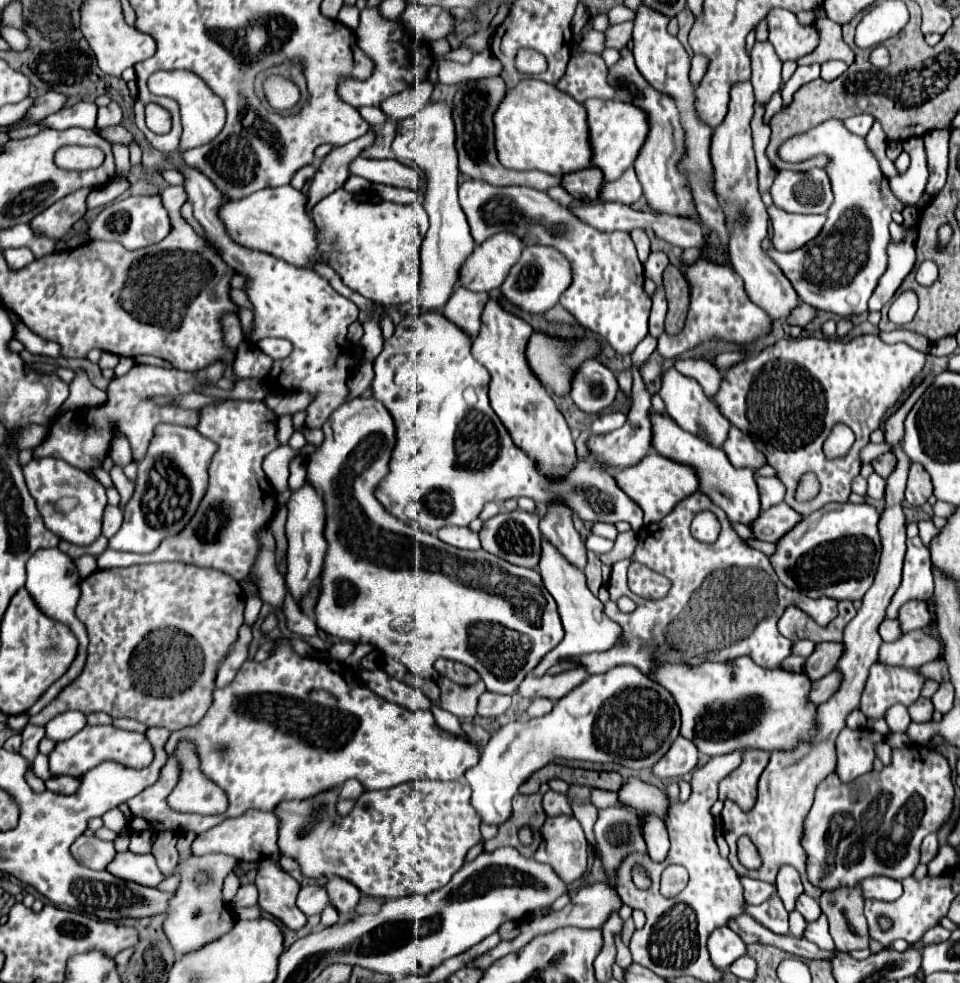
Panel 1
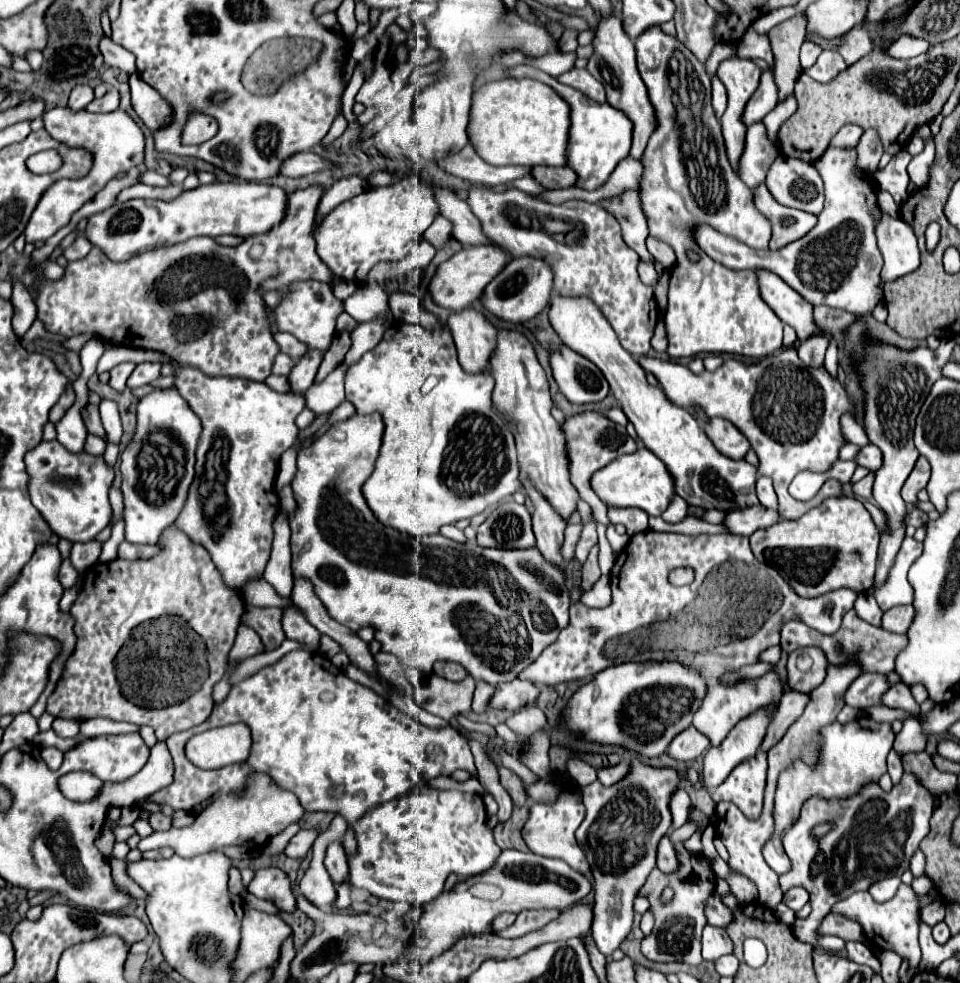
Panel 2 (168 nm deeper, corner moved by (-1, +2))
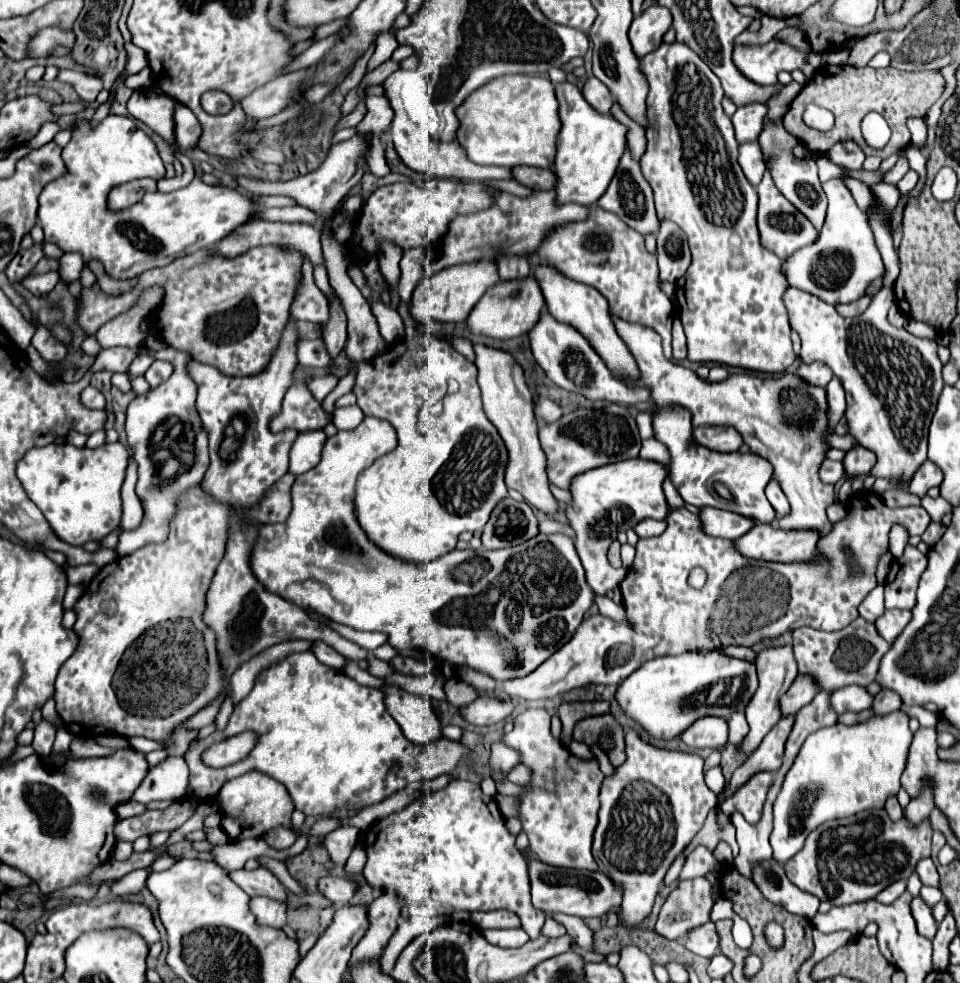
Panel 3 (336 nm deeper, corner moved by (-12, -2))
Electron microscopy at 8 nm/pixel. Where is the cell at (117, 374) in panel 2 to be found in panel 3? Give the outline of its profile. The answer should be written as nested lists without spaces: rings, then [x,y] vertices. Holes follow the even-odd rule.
[[[138,355],[138,357],[132,361],[128,375],[144,375],[146,369],[152,365],[152,361],[154,361],[152,355]]]

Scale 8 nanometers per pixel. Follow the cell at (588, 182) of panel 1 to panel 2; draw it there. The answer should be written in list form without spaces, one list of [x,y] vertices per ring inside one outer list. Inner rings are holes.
[[[533,167],[533,177],[547,189],[569,189],[579,179],[571,167]]]

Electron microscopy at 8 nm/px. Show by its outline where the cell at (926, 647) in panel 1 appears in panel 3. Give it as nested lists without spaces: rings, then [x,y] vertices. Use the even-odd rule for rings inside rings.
[[[854,619],[848,627],[828,633],[812,627],[794,629],[794,655],[800,675],[808,675],[816,681],[818,691],[836,691],[846,685],[862,685],[874,681],[880,655],[888,651],[890,643],[880,639],[876,627],[864,619]]]

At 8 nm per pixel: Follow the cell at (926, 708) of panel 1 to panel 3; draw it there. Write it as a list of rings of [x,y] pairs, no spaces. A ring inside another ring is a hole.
[[[882,689],[872,701],[872,711],[874,711],[874,715],[888,715],[892,711],[898,711],[900,705],[902,705],[900,697],[894,691]]]

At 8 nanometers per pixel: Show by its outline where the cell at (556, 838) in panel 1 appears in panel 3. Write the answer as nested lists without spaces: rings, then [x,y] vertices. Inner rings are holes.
[[[526,709],[514,719],[514,729],[502,737],[502,743],[520,753],[520,763],[526,765],[532,773],[530,791],[518,795],[518,819],[522,829],[530,839],[530,851],[546,865],[564,867],[564,869],[588,869],[596,871],[596,861],[592,857],[592,833],[598,823],[598,793],[604,779],[596,759],[580,759],[572,755],[560,739],[550,733],[550,715],[546,709]]]

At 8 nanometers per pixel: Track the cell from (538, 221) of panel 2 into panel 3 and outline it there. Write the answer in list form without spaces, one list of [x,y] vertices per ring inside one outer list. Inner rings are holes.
[[[590,207],[590,217],[586,221],[554,229],[544,239],[542,247],[530,257],[530,263],[554,265],[566,277],[598,289],[608,299],[614,315],[652,327],[662,337],[666,359],[672,359],[670,341],[674,307],[668,295],[660,289],[656,253],[648,253],[644,247],[644,237],[628,227],[618,215],[612,215],[600,207]]]

